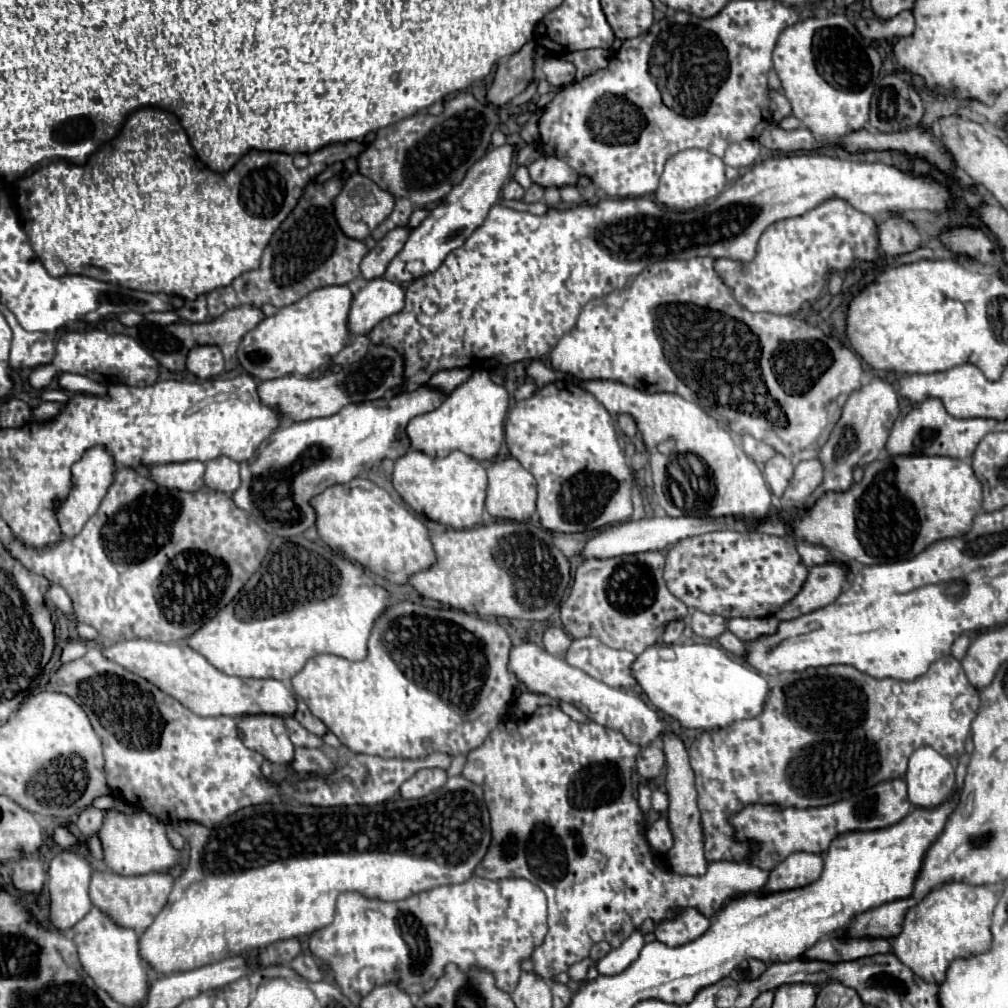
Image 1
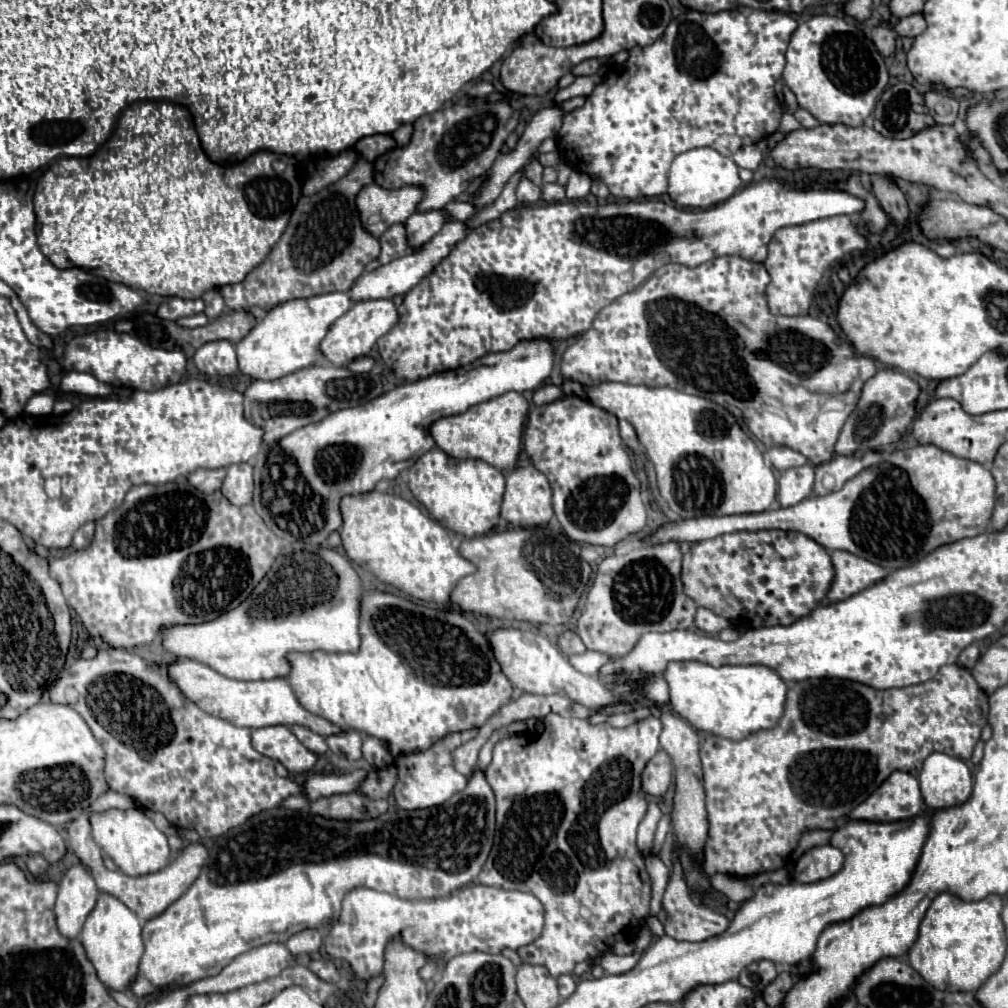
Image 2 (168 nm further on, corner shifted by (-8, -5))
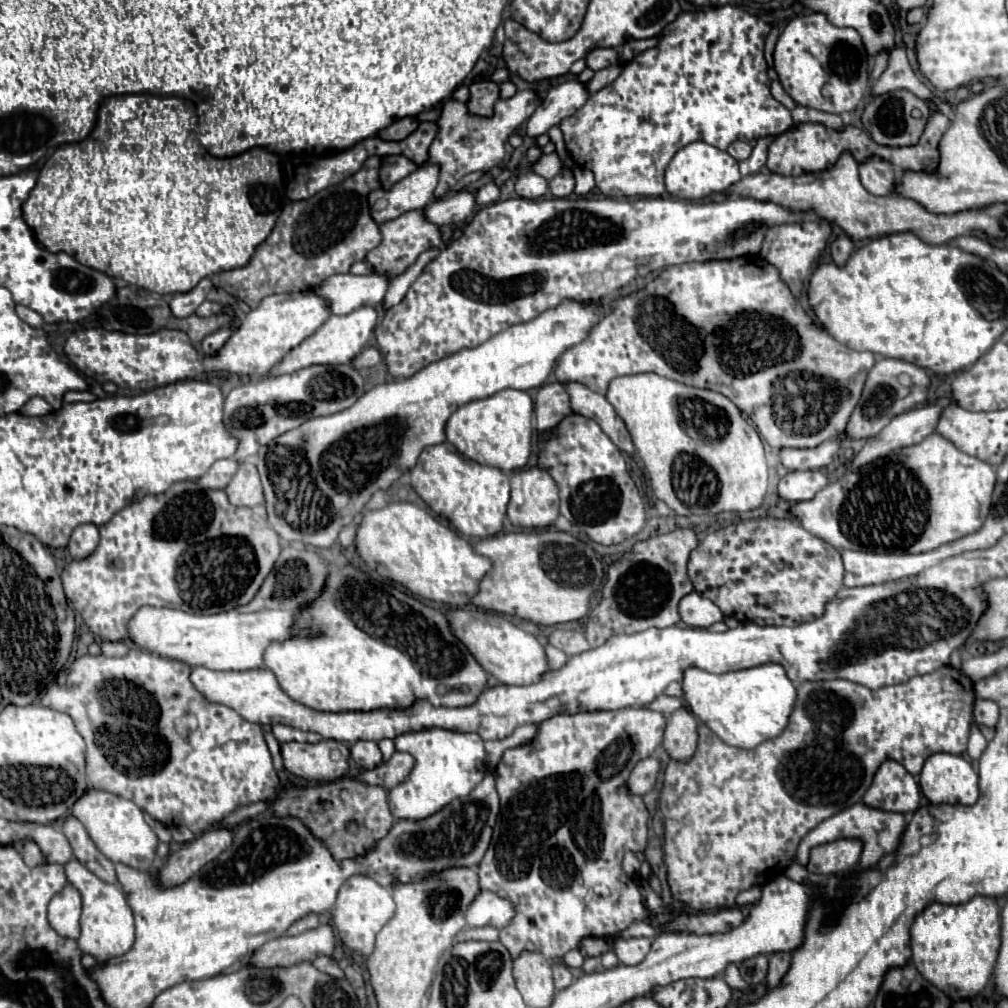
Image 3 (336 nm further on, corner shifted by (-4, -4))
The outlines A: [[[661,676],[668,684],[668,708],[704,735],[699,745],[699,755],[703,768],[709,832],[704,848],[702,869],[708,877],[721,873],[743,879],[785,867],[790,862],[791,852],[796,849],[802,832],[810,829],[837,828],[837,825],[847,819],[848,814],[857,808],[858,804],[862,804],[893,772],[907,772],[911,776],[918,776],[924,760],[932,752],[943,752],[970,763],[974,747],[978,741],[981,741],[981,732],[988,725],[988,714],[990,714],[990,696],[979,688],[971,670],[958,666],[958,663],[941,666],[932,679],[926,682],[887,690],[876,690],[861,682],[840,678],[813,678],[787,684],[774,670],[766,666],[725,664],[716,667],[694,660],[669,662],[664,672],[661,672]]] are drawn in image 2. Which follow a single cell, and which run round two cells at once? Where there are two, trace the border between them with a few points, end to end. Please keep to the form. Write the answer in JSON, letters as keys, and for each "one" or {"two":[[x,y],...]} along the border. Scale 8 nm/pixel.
{"A":{"two":[[788,684],[782,715],[771,727],[758,729],[741,739],[703,734]]}}

